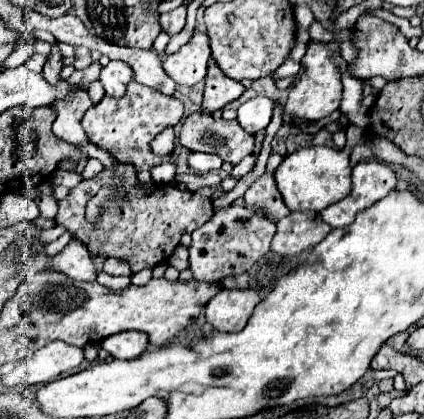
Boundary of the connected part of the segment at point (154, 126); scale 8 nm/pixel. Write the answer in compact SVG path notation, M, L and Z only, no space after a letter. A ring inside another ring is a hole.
M131 82L127 88L127 94L123 98L113 98L109 94L103 96L99 104L87 110L81 124L85 134L93 144L113 154L119 162L133 164L137 170L151 170L163 162L175 162L175 154L157 156L151 150L151 140L165 128L173 126L183 118L183 102L175 96L169 98L167 94L161 94L149 86L141 86L137 82ZM89 122L103 122L103 124L89 124Z

